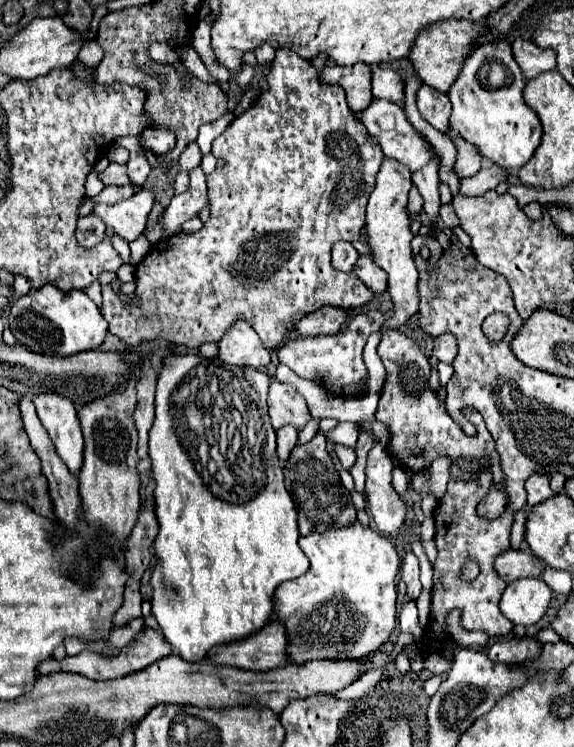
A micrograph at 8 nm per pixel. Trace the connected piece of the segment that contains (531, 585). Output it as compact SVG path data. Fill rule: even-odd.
M540 577L516 579L506 587L500 611L516 625L534 625L546 613L550 599L552 591Z

